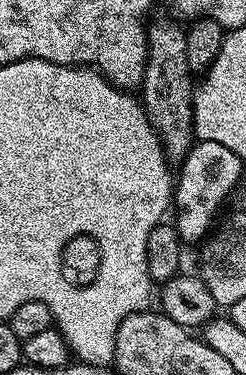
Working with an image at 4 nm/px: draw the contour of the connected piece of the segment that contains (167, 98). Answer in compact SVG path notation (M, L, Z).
M161 16L158 20L150 19L147 24L149 56L145 59L145 73L139 89L145 113L161 140L161 147L170 161L180 162L185 159L195 143L193 131L193 93L195 91L195 73L187 62L187 42L185 28L177 25L176 19L168 20Z

